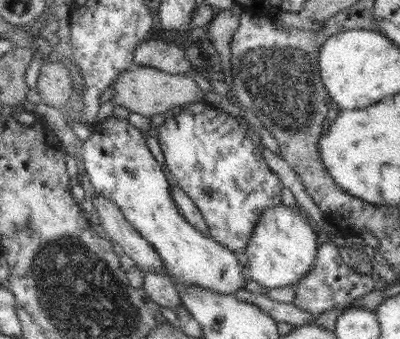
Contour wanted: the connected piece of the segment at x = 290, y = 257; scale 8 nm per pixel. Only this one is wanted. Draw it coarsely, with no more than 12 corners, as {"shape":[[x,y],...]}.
{"shape":[[266,208],[244,250],[251,279],[294,286],[314,264],[305,212]]}

